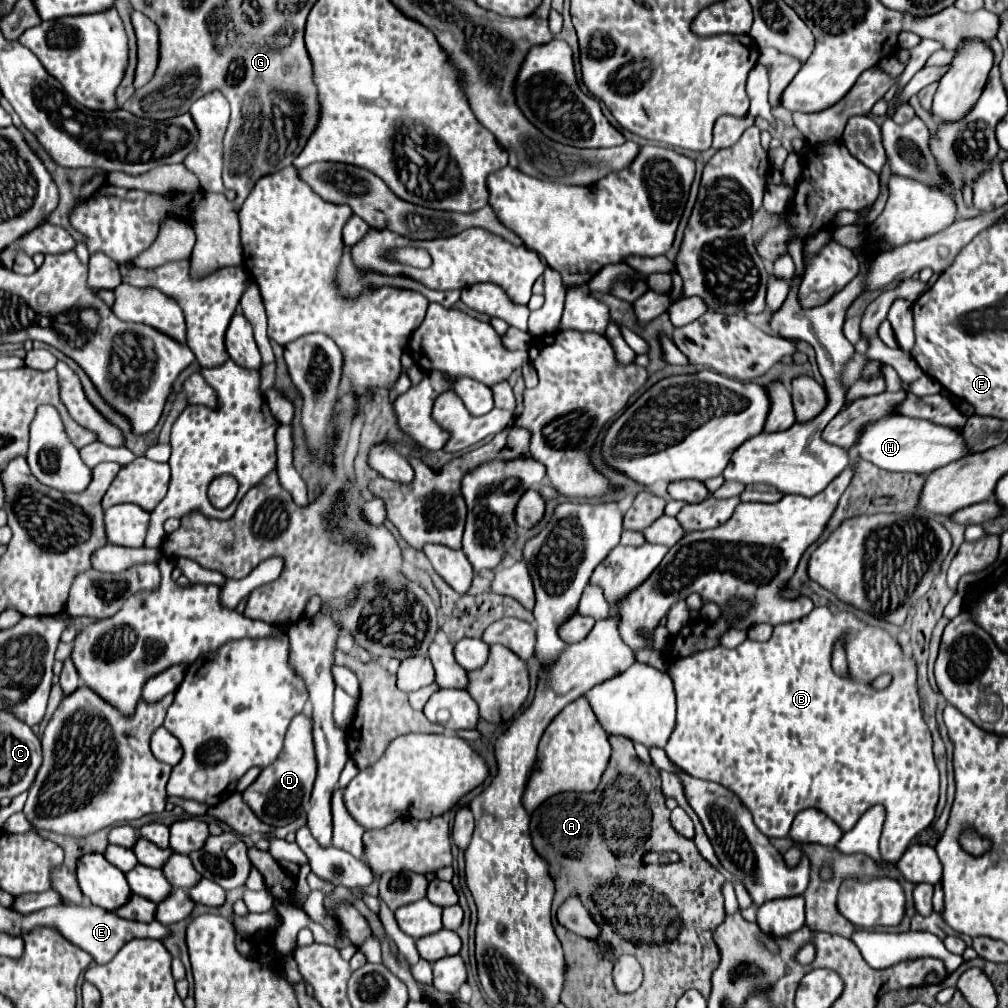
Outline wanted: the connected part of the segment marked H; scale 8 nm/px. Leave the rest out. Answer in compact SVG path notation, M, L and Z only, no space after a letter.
M897 414L865 426L855 448L863 460L869 460L879 468L885 468L891 472L913 472L913 474L923 474L923 476L945 464L957 462L973 454L959 430L937 426L929 420L919 420L919 418L909 418L909 416L905 418Z

